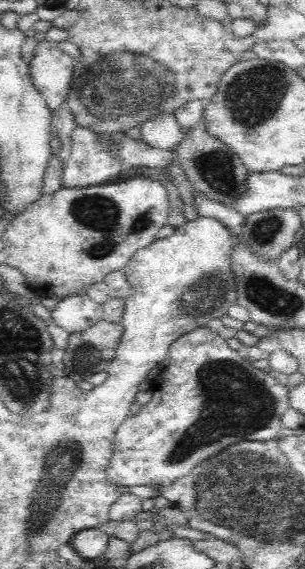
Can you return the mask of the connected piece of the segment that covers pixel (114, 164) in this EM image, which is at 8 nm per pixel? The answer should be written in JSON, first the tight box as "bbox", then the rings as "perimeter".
{"bbox":[61,126,122,188],"perimeter":[[[76,126],[69,149],[64,156],[61,188],[100,186],[121,177],[122,161],[111,156],[90,129]]]}

